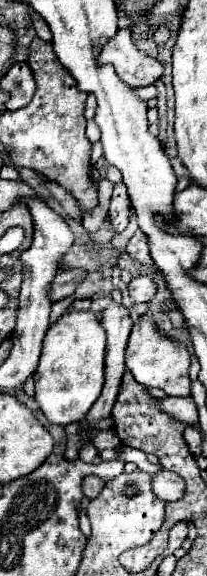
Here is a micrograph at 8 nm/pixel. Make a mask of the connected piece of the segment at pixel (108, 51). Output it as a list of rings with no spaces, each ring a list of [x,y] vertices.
[[[119,29],[115,33],[115,37],[109,39],[107,45],[101,45],[97,59],[99,59],[99,65],[111,63],[115,67],[119,79],[131,87],[151,85],[163,73],[161,63],[157,63],[153,57],[141,53],[133,45],[129,29]]]

